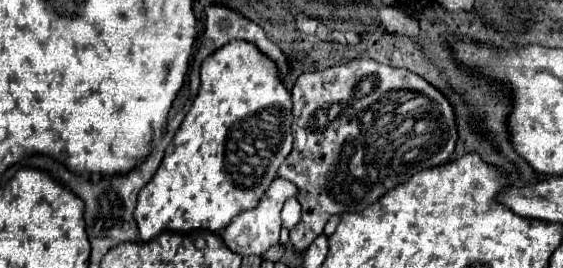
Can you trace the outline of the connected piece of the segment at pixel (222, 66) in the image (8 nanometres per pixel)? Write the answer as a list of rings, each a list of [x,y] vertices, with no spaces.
[[[234,41],[220,47],[202,63],[200,91],[188,115],[178,127],[156,175],[138,195],[134,211],[142,241],[150,241],[162,231],[190,233],[194,229],[222,231],[238,213],[256,207],[262,193],[276,179],[278,167],[292,151],[292,95],[280,81],[278,67],[250,41]]]

